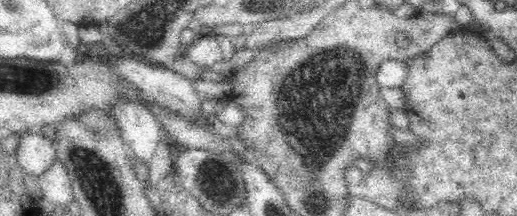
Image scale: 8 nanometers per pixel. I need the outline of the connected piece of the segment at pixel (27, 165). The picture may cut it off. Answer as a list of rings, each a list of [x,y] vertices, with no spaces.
[[[39,131],[21,134],[16,154],[18,165],[24,169],[30,181],[43,175],[56,163],[52,140],[42,136]]]

